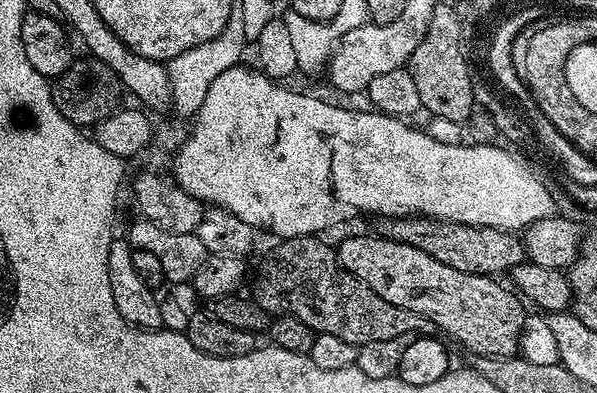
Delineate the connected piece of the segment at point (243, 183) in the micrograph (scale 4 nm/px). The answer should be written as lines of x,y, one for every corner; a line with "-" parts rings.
246,63
231,66
221,72
221,75
217,75
213,83
209,84
208,94
205,95
205,101
201,103
199,112
190,122
192,123
191,134
184,139
179,154
177,152
174,154
174,184
181,186
186,193
208,206
222,207
228,213
237,215
237,219
245,219
245,223
249,223
257,231
268,229
275,239
319,235
322,234
322,229
327,229
331,225
327,217
355,217
358,213
380,213
380,218
383,219
418,215
422,218
434,218
436,221
522,231
537,219
545,219
556,212
552,190
547,190
513,154
506,153
495,145
467,145
468,143
447,145
444,141
438,141
430,132
422,133
419,129
410,129
407,126
408,122
398,117
389,117
378,111
362,113
359,109
342,109
341,106
330,105
319,97
310,97
307,93
294,93
283,85
286,84
267,76
258,67
250,69

